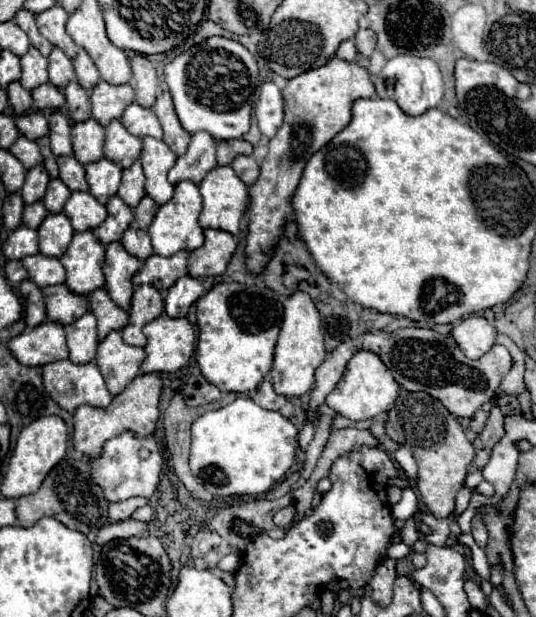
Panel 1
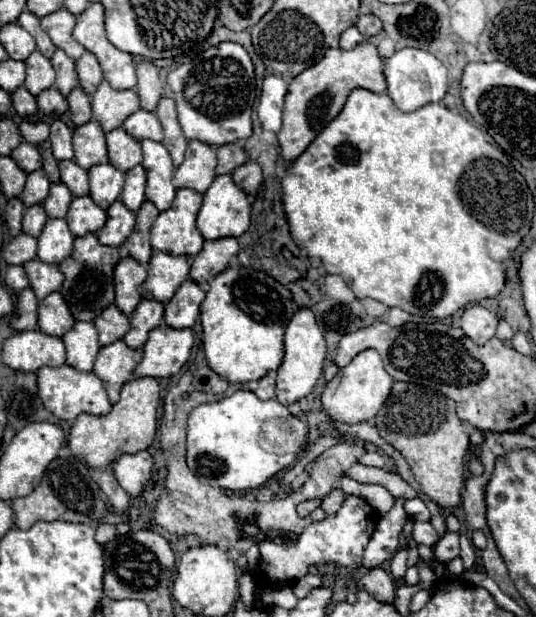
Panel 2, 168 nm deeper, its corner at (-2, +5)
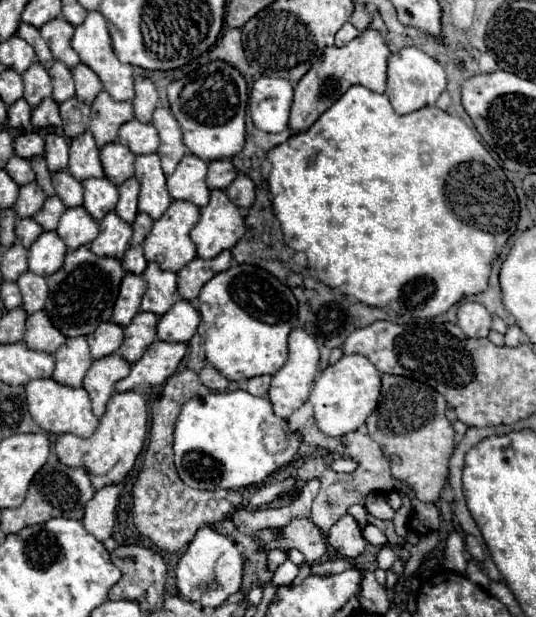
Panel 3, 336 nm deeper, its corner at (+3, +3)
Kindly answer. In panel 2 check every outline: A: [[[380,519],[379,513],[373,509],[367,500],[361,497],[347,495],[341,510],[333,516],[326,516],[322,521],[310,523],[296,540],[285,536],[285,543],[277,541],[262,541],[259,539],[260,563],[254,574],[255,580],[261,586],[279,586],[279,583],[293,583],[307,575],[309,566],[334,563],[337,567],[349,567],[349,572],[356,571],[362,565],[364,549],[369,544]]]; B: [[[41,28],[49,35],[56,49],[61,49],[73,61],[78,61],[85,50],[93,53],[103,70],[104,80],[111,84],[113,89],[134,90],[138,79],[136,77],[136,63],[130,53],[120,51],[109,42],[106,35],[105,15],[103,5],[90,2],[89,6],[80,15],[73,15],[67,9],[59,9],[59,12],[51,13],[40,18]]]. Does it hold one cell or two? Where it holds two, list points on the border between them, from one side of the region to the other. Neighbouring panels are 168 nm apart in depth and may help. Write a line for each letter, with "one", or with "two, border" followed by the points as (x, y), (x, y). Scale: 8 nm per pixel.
A: one
B: two, border (76, 16), (71, 34), (86, 49)

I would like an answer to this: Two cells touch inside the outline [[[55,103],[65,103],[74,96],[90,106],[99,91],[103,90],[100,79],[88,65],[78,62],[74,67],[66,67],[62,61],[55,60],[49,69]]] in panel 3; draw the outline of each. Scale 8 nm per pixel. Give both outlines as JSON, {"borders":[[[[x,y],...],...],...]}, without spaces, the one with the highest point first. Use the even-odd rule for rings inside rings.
{"borders":[[[[55,60],[49,69],[53,92],[51,98],[55,103],[65,103],[66,100],[75,96],[75,84],[71,73],[71,68],[66,67],[62,61]]],[[[81,62],[71,67],[71,73],[75,84],[75,97],[90,106],[98,96],[99,91],[103,90],[98,75],[88,65]]]]}

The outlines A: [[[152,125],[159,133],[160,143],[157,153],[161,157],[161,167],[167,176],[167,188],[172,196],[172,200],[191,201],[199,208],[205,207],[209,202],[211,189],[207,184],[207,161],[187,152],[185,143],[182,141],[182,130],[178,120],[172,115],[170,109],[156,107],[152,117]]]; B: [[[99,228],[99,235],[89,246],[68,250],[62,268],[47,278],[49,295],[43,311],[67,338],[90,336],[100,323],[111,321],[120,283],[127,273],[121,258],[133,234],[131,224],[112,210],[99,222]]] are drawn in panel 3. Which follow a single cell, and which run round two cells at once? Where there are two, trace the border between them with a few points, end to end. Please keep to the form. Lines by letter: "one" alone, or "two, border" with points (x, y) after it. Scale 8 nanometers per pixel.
A: two, border (187, 152), (177, 163), (175, 169), (167, 176)
B: two, border (89, 246), (95, 254), (113, 256), (120, 260)

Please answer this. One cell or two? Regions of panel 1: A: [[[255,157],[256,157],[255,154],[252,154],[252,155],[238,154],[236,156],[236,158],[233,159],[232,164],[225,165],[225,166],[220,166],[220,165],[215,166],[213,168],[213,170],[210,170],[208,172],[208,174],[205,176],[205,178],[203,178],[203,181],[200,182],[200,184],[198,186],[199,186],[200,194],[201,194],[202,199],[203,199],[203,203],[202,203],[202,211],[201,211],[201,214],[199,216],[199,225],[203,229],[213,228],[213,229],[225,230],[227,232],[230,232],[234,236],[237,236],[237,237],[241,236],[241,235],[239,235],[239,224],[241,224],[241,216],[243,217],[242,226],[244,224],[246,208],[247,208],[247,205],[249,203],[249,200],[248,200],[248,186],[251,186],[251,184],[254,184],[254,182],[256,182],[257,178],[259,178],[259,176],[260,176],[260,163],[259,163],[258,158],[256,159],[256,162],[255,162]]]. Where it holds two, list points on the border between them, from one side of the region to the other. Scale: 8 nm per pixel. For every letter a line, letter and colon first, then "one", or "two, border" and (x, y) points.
A: two, border (230, 165), (237, 176), (247, 187)

